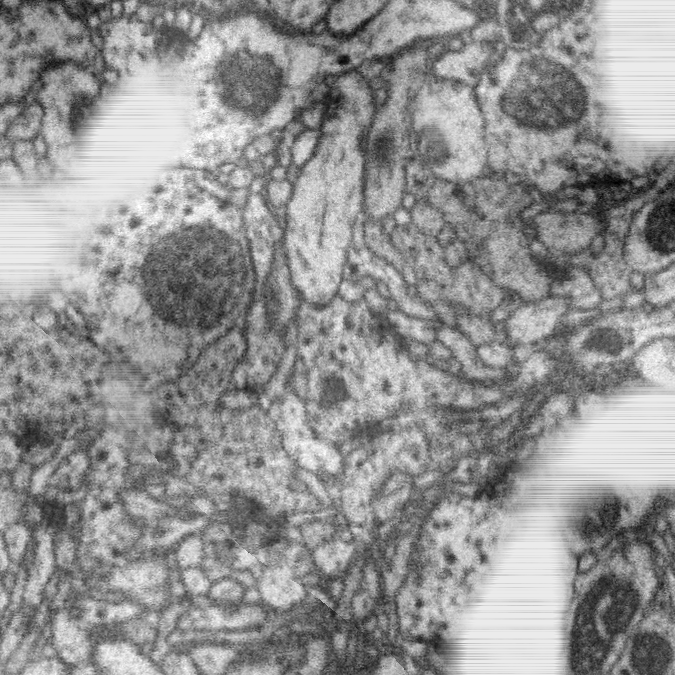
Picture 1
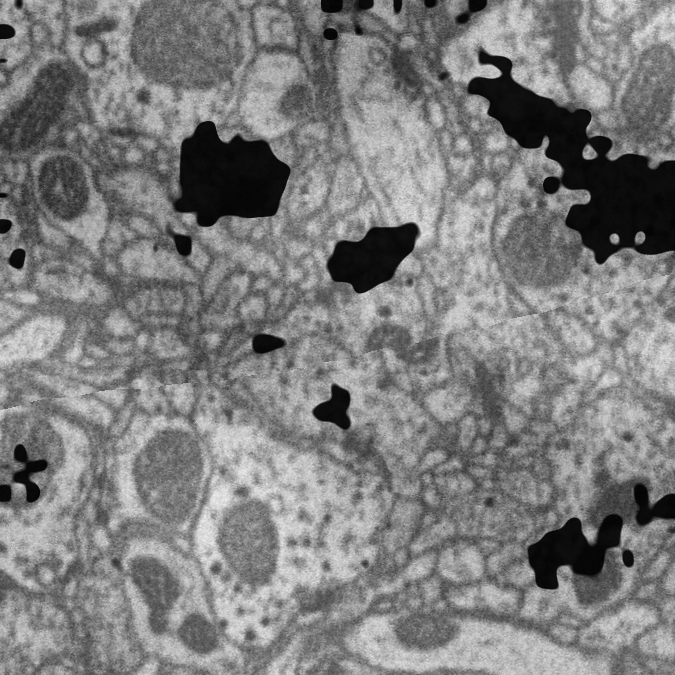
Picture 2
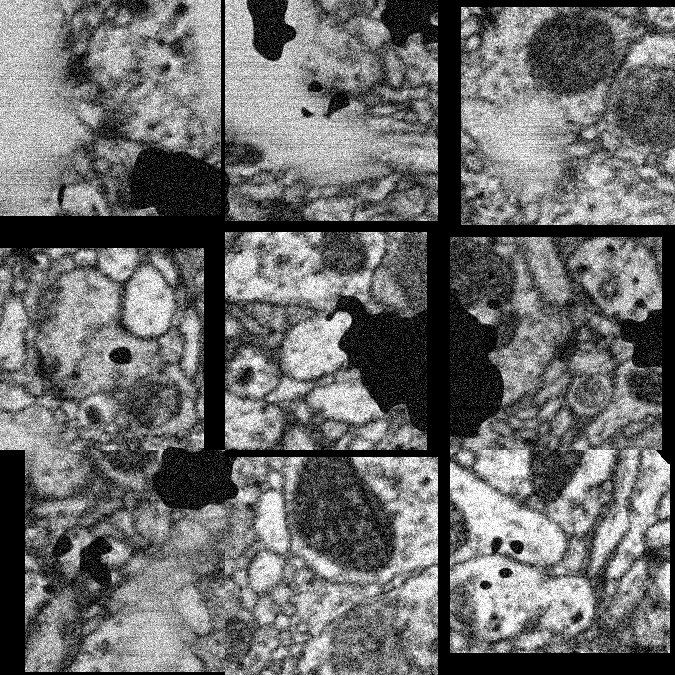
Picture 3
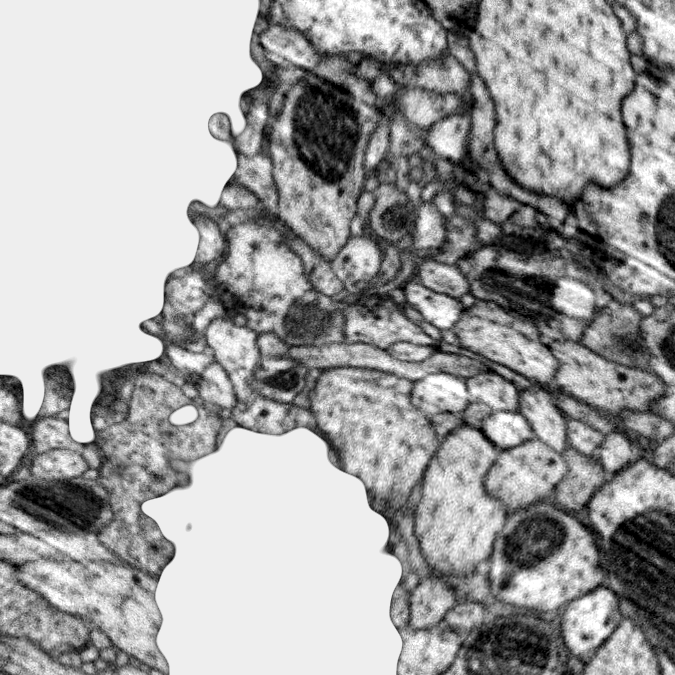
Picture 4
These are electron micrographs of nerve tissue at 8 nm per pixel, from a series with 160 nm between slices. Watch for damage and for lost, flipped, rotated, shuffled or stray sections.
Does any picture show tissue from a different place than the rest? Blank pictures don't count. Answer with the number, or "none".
4

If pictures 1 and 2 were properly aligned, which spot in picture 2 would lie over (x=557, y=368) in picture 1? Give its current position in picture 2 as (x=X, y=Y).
(x=171, y=329)

